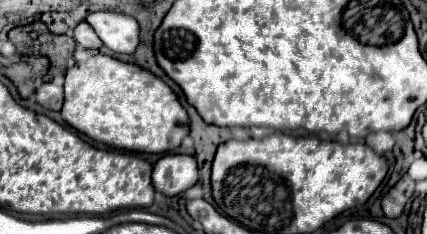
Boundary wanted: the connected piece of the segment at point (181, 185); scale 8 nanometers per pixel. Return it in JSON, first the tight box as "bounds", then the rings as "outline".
{"bounds":[154,154,198,196],"outline":[[[166,154],[154,164],[154,188],[166,196],[176,196],[188,190],[198,180],[198,166],[192,156]]]}

